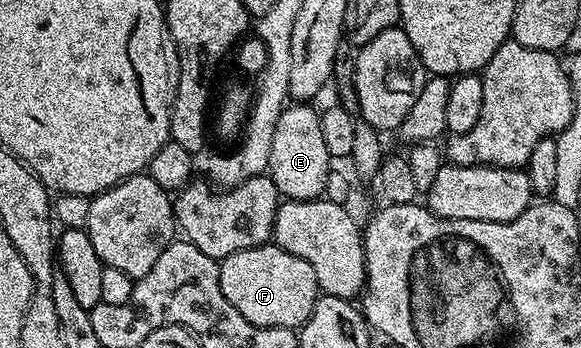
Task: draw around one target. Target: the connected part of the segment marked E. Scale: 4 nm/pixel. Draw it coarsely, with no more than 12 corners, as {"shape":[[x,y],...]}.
{"shape":[[285,106],[267,173],[288,200],[321,197],[330,159],[320,114]]}

